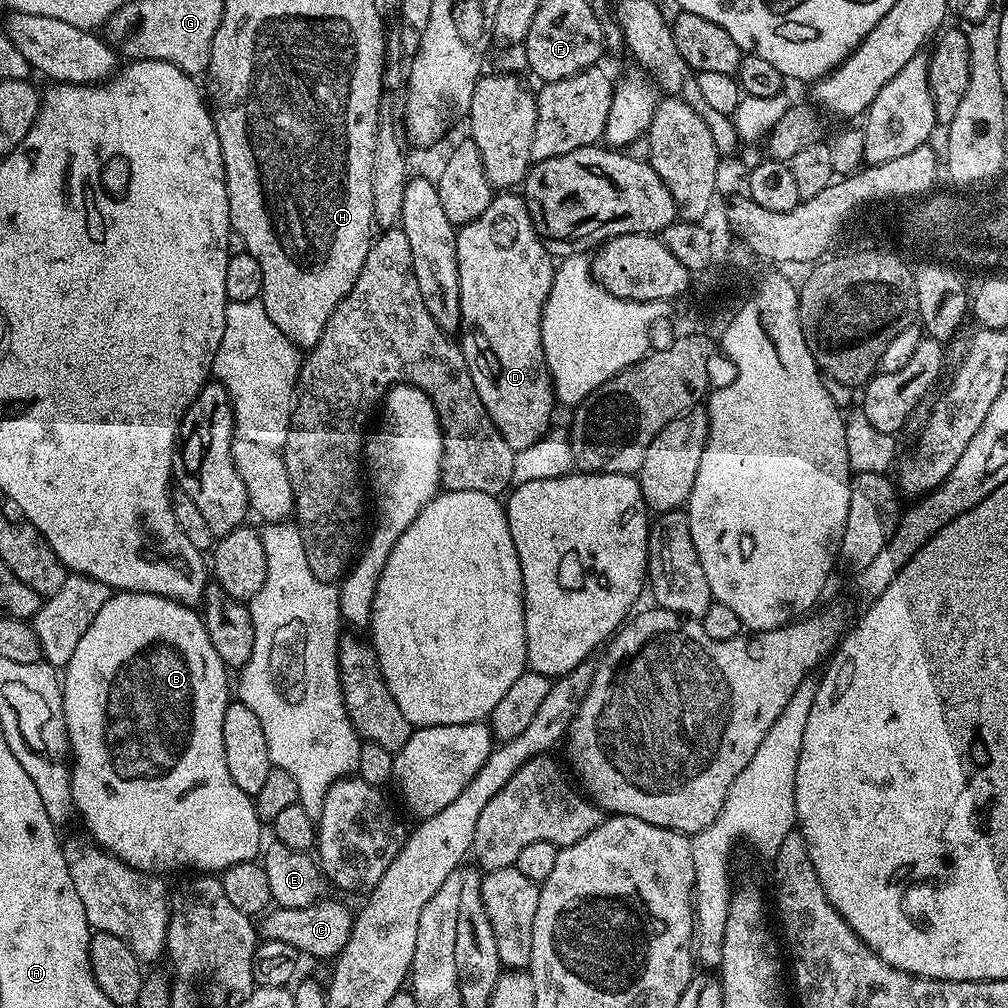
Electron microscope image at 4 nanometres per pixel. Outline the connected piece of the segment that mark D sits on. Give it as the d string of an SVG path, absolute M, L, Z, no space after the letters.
M504 190L493 195L490 206L486 206L486 210L482 210L482 214L477 220L469 224L459 225L456 234L456 253L458 254L460 319L463 321L462 331L458 336L460 350L464 354L465 362L468 363L470 378L474 378L474 390L478 390L478 398L482 398L482 406L486 406L486 414L490 414L490 418L494 422L494 426L498 426L502 438L506 438L506 442L510 442L510 446L518 453L526 446L534 446L534 442L538 442L543 436L548 435L553 427L552 407L557 407L558 404L556 393L552 391L552 376L548 372L548 363L544 357L542 330L540 329L542 326L542 310L546 298L550 294L552 280L556 277L557 265L554 263L554 258L546 250L544 241L536 233L536 227L530 218L523 195L512 190Z

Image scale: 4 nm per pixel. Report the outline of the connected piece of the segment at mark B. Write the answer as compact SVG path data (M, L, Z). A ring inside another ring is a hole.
M117 591L109 598L106 606L98 610L98 618L90 622L90 630L82 634L74 650L74 658L70 658L68 667L63 669L64 721L68 727L72 797L76 803L76 812L84 819L84 824L88 827L87 835L91 839L139 872L165 874L164 872L176 872L179 868L196 868L192 870L200 874L220 874L239 860L257 859L256 829L260 830L262 825L256 813L256 805L253 797L238 790L234 778L230 778L230 770L226 770L222 718L226 718L230 703L228 676L230 669L222 662L222 658L218 658L218 650L214 650L210 634L206 634L203 615L195 607L149 592Z

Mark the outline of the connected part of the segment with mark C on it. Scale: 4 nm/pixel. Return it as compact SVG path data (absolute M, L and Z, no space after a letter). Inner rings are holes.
M321 898L305 908L273 907L263 913L258 932L264 940L286 942L286 946L294 946L305 957L317 956L318 959L324 960L327 956L335 958L340 955L352 933L353 919L353 909L348 909L336 900Z

